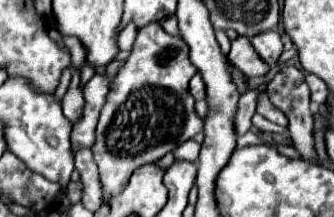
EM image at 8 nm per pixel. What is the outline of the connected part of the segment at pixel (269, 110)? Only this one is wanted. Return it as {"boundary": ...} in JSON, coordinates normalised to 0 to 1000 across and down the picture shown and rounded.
{"boundary":[[[790,433],[790,452],[778,452],[778,488],[772,488],[772,525],[784,525],[796,553],[838,571],[838,581],[862,581],[862,544],[844,507],[832,507],[808,461],[802,433]]]}

